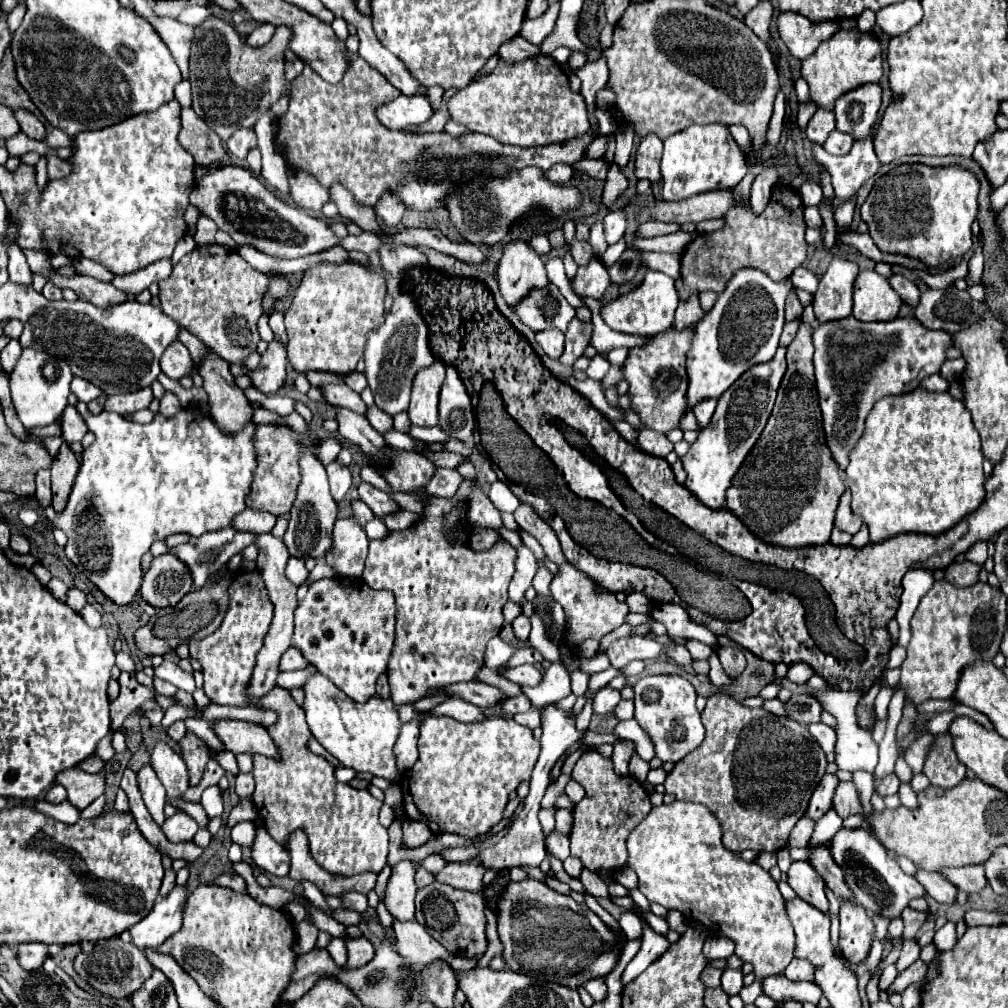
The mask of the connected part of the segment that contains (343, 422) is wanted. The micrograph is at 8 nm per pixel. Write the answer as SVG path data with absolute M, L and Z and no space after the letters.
M338 408L338 424L340 424L340 428L338 428L340 436L350 440L352 444L364 448L364 454L368 454L368 456L384 450L382 446L388 444L384 440L384 436L380 436L364 416L350 412L348 408Z

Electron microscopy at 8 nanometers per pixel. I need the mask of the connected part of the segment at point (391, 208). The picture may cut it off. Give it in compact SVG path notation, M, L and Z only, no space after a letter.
M384 192L384 196L380 196L380 200L376 204L376 214L388 226L396 226L402 218L404 210L406 210L406 206L402 204L400 196L394 192Z

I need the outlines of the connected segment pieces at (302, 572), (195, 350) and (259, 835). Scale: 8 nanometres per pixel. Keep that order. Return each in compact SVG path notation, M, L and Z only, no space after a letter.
M290 558L288 564L286 564L286 576L288 576L288 580L292 580L294 584L302 586L304 580L308 578L308 570L306 570L306 566L304 566L302 560L294 560L294 558Z
M180 330L180 342L182 344L186 344L188 348L190 348L190 356L192 356L192 372L190 372L190 376L192 374L196 374L198 372L198 368L200 368L200 360L204 360L206 356L204 356L204 342L202 340L198 340L194 334L190 334L188 330Z
M264 828L256 830L250 860L274 876L288 876L290 854L286 848L280 848L280 844L276 844L276 840L272 840Z

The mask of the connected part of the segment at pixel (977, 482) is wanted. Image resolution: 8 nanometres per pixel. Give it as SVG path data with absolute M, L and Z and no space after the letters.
M916 388L900 398L888 396L876 402L876 408L868 414L864 436L852 450L850 464L844 472L846 484L852 490L852 512L860 514L868 526L870 544L900 534L944 534L982 504L986 496L982 462L978 430L974 428L972 414L960 400L948 392L928 392L924 388Z

